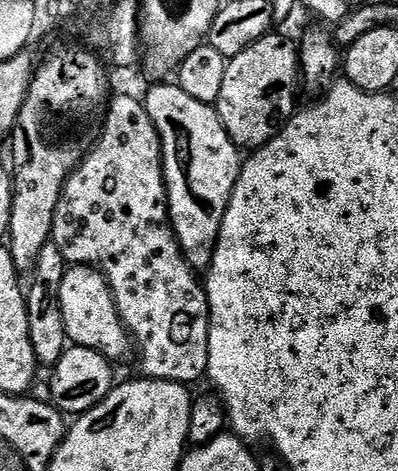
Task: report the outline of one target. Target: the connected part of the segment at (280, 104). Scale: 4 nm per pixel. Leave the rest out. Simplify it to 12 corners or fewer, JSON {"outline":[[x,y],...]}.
{"outline":[[264,36],[231,57],[214,107],[241,150],[292,119],[295,43]]}

